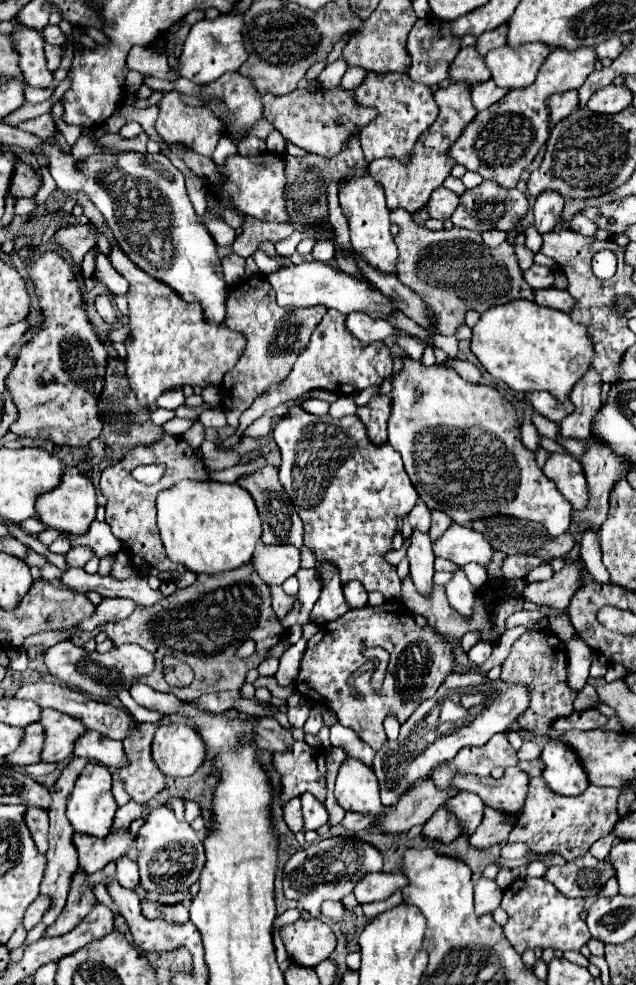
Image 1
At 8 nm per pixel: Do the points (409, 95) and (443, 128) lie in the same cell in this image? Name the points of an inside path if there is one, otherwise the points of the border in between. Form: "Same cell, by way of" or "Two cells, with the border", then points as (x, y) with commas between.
Two cells, with the border (413, 154), (415, 154), (414, 147), (416, 141), (435, 123), (437, 116), (439, 116), (439, 106), (435, 102), (434, 93)

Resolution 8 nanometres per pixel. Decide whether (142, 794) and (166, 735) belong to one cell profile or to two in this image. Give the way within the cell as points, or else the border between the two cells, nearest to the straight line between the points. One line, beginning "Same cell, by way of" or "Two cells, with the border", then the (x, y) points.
Two cells, with the border (156, 728), (152, 743), (153, 760), (161, 769), (161, 772), (168, 777)

